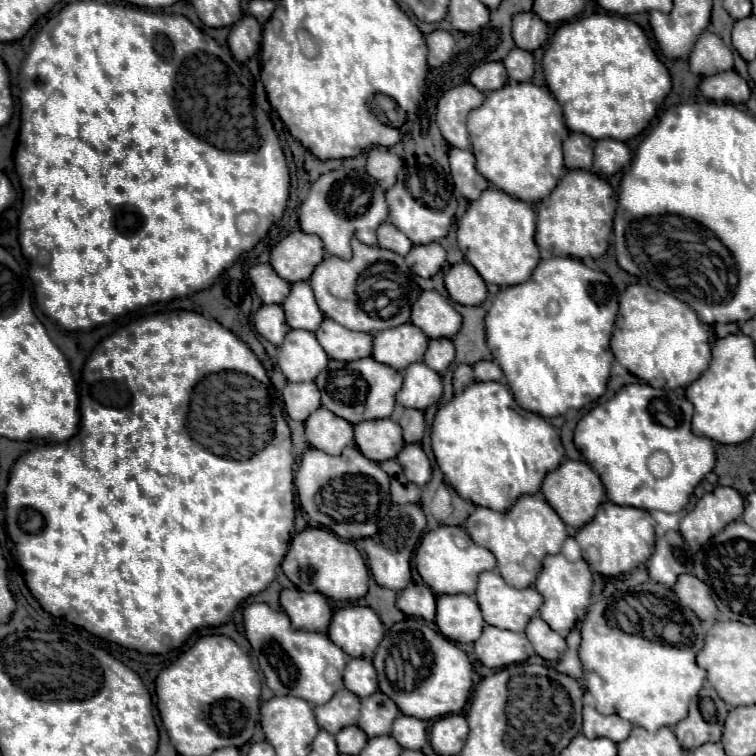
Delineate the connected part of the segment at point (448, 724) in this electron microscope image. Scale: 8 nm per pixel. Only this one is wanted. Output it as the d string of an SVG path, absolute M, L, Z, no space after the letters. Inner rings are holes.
M446 715L434 721L430 743L438 755L460 755L468 737L468 723L462 715Z

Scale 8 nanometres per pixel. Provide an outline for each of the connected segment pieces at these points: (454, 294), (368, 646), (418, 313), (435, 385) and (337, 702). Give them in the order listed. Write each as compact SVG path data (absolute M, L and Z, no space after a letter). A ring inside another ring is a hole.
M468 261L452 265L444 277L444 283L448 295L460 305L480 305L488 297L484 279L480 279L480 273Z
M352 605L336 609L328 637L350 657L372 659L384 631L382 621L372 607Z
M422 291L412 305L412 323L416 323L416 327L420 327L430 339L452 339L462 325L462 317L438 291Z
M412 363L404 369L404 385L396 401L404 407L426 409L442 397L442 377L426 363Z
M348 689L336 691L336 695L328 703L314 707L314 715L320 729L332 735L338 733L342 727L354 725L358 713L360 713L360 699Z

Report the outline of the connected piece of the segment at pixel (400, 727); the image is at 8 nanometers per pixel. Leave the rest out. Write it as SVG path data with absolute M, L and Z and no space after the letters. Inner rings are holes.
M400 715L392 725L392 737L402 745L402 749L422 749L426 745L426 723L416 717Z

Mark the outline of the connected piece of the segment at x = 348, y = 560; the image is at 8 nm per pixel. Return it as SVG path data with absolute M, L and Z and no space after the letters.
M304 529L294 535L290 549L282 561L282 571L286 577L302 591L320 591L330 599L360 599L368 591L368 567L358 553L358 549L338 539L328 529Z

